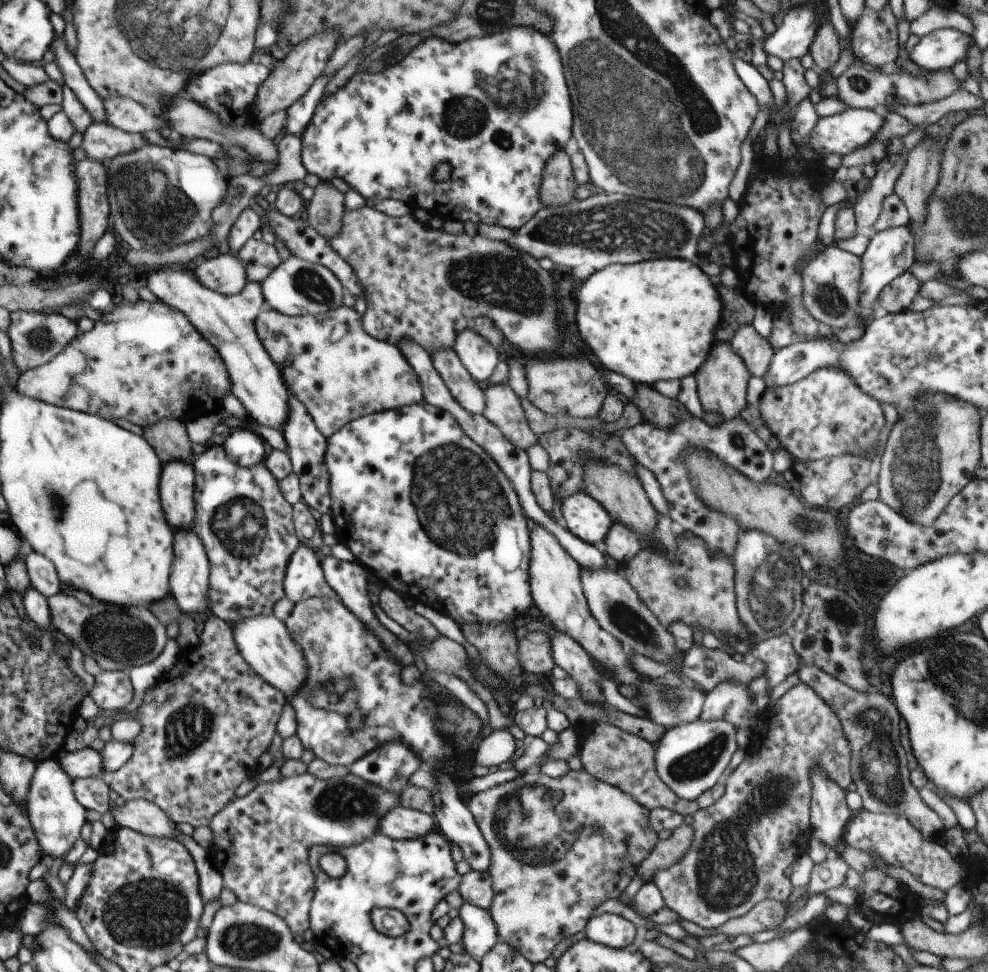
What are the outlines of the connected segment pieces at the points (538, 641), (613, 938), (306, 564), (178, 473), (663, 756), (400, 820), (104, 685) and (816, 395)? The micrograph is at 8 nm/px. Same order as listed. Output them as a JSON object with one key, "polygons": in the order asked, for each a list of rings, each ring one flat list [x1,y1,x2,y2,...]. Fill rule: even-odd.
{"polygons":[[[529,632,517,642,517,646,519,666,524,672,546,675,553,670,555,663,548,634]],[[616,914,592,917,584,933,587,939,614,949,627,948,637,942,634,924]],[[301,545,288,562,283,590,294,604,315,597,337,597,326,583,320,562,313,550]],[[184,461,163,466,164,512,172,530,190,529,194,521,194,470]],[[697,720,671,727,655,746,655,766,658,777,680,799,696,801,711,789,737,750,737,728,727,721]],[[402,806,393,807,379,819,376,832,390,839,416,839,436,829,434,816]],[[102,671,95,678,96,683,88,692,104,713,114,715,130,707,135,690,128,674,124,671]],[[833,367,816,370,813,374,792,385,767,387,759,404,761,420,766,422,766,425,778,438,779,446,792,456,794,462,802,463,839,455,855,455,867,459,882,455,883,446,880,438,885,428,882,408,882,404,878,401,864,395,864,392,853,384,847,373]]]}

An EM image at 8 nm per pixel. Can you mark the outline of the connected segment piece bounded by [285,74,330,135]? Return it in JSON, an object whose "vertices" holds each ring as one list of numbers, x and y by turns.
{"vertices":[[322,74,312,84,308,92,287,109,285,125,287,133,291,133,292,135,302,135,302,133,305,133,307,125,313,118,314,112,324,96,324,90,326,84,329,82,329,78]]}

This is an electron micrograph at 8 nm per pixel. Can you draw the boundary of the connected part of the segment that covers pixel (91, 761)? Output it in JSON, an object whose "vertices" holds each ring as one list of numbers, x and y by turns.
{"vertices":[[89,747,78,751,68,751,58,762,62,771,72,780,102,777,103,772,106,771,102,754]]}

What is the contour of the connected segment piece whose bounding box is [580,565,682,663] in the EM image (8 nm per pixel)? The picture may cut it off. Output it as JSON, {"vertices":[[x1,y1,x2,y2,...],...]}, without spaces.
{"vertices":[[616,566,602,569,581,567,581,586,589,612,606,633,612,634,624,648,639,653,657,662,666,662,673,654,682,653,676,649,675,641,668,629,659,624,656,616,643,604,629,581,618,574]]}

